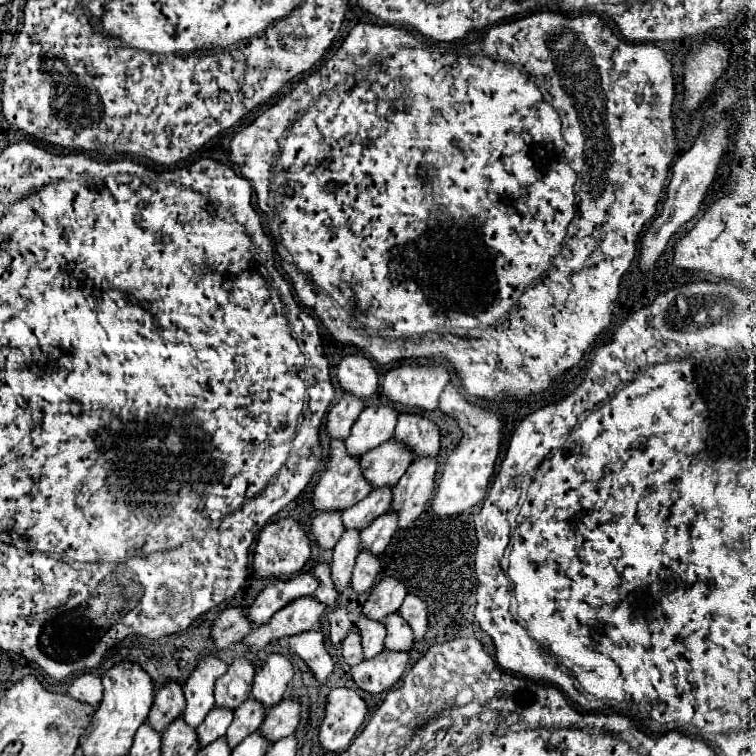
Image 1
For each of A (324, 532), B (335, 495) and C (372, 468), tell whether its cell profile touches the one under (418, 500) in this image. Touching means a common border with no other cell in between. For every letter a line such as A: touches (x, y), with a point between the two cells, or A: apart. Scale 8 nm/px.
A: apart
B: apart
C: touches (404, 472)

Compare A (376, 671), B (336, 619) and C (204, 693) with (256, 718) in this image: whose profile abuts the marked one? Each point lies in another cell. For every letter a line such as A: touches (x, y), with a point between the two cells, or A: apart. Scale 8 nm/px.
A: apart
B: apart
C: apart

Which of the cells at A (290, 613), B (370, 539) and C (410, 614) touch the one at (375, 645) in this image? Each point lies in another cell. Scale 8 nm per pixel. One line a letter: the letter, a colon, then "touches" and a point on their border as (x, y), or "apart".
A: apart
B: apart
C: apart

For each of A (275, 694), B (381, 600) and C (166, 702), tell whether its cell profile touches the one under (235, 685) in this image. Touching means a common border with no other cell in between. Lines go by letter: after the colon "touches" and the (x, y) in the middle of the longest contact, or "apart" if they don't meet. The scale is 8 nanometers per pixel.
A: touches (252, 682)
B: apart
C: apart

